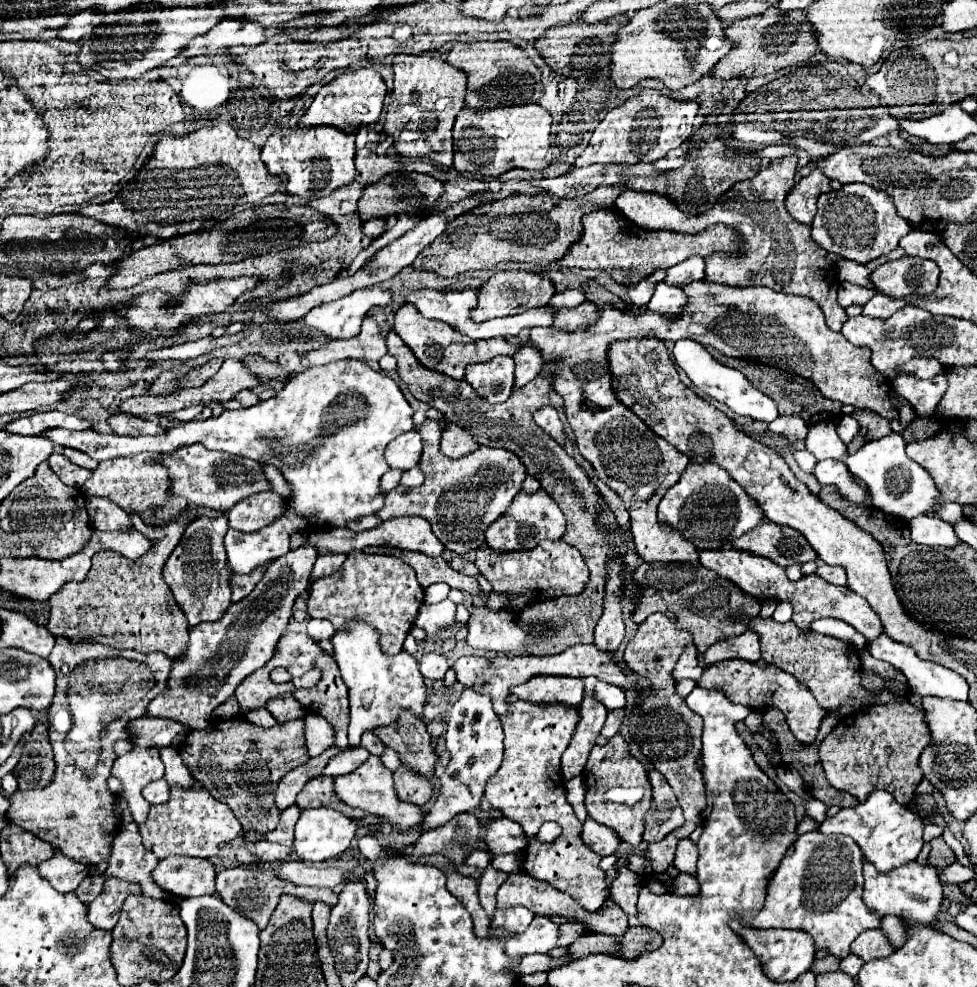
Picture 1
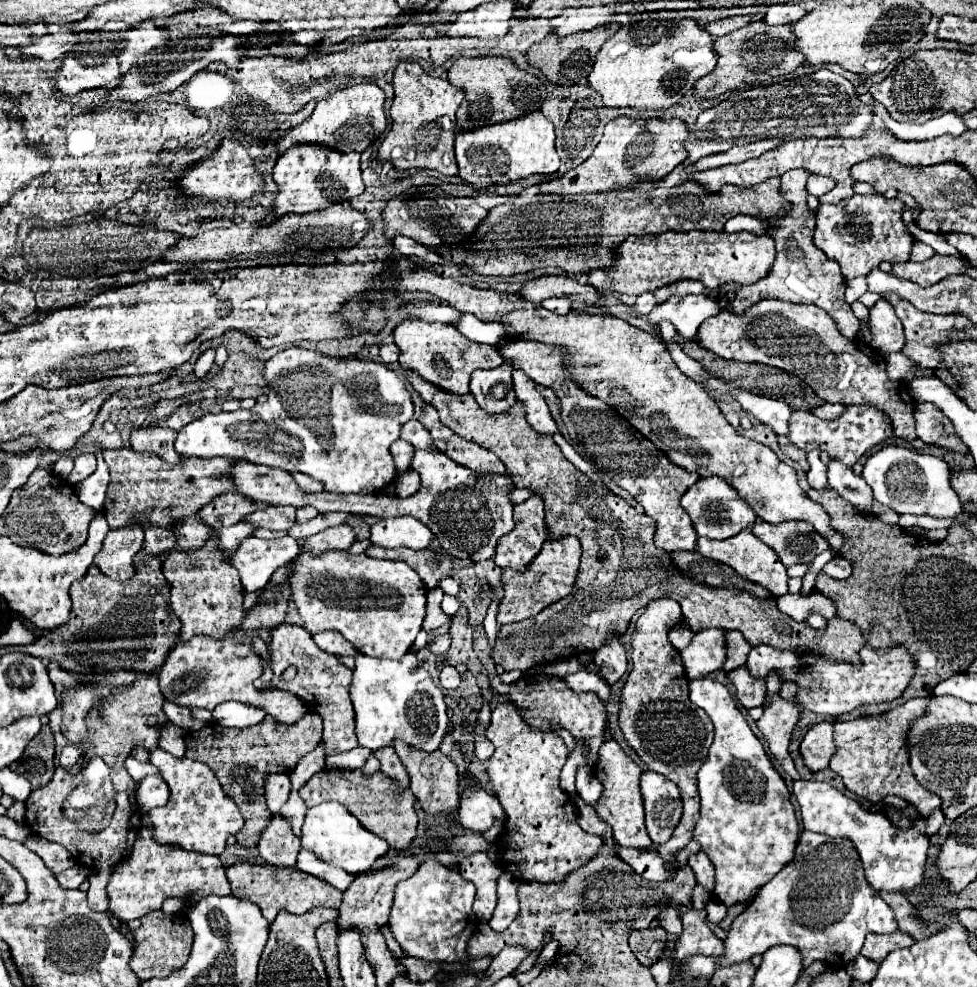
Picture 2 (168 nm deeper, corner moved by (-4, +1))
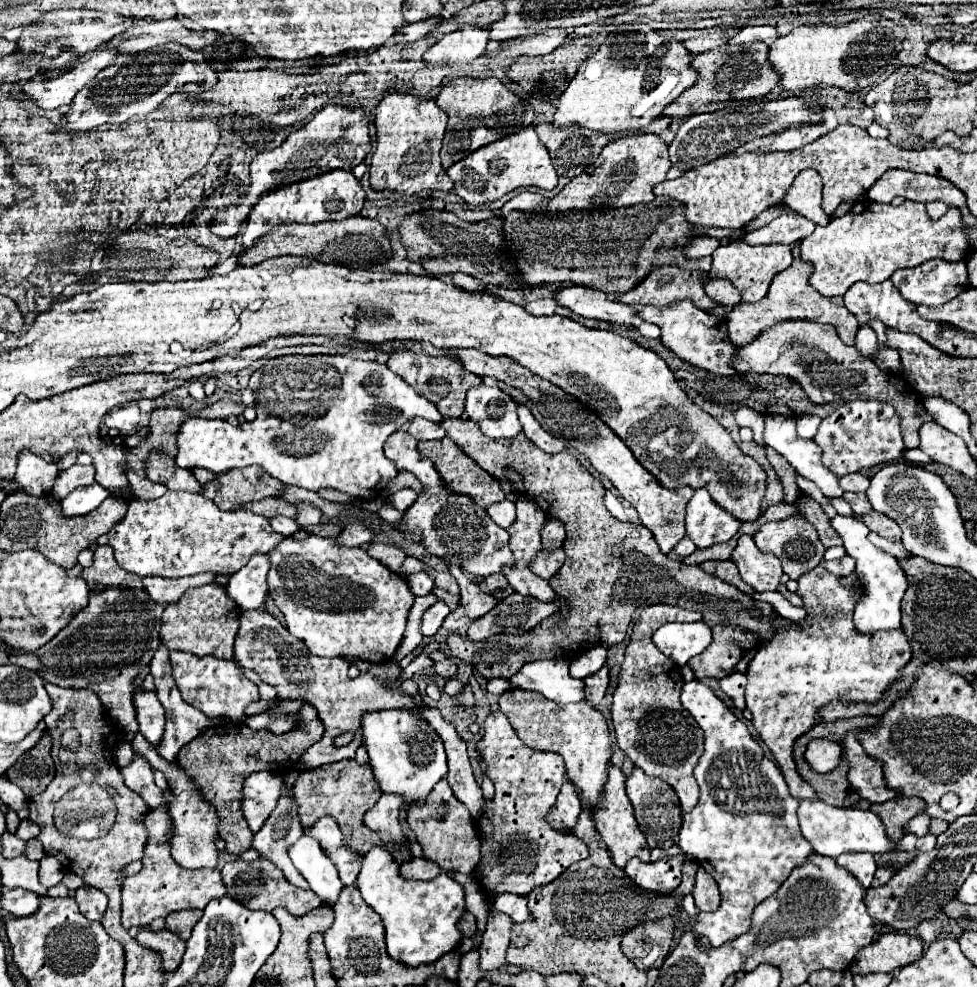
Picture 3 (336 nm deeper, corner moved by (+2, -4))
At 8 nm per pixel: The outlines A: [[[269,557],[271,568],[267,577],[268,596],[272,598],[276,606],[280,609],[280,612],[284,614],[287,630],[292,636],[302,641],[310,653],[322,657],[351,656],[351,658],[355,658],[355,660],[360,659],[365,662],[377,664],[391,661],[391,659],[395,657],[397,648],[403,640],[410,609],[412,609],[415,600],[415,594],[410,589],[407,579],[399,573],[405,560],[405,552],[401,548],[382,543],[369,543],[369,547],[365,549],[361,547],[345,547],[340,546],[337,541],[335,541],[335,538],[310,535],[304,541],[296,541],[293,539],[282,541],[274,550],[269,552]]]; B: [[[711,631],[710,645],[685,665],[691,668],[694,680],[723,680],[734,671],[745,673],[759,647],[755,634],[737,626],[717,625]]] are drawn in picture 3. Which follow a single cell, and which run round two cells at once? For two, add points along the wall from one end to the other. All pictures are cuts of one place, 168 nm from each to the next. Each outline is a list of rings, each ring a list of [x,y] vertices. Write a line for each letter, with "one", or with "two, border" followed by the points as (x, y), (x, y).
A: two, border (366, 548), (366, 552), (371, 557), (398, 573)
B: one

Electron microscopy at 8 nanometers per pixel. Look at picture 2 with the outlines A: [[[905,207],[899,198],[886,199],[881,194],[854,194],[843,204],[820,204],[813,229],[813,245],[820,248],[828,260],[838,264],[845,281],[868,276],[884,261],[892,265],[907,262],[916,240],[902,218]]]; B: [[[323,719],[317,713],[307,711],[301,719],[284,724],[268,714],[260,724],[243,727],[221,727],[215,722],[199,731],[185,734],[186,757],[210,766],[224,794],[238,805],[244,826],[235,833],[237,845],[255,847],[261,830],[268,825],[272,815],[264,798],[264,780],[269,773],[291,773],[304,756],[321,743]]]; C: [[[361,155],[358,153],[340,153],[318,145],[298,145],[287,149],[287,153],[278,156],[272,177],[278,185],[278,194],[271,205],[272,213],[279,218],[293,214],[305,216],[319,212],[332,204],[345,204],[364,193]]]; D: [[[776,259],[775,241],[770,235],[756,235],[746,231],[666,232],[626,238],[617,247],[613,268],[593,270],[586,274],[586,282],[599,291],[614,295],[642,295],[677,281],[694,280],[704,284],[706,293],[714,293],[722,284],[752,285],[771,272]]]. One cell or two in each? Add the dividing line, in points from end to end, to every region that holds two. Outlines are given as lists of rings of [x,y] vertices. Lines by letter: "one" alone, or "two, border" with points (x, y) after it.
A: one
B: one
C: one
D: one

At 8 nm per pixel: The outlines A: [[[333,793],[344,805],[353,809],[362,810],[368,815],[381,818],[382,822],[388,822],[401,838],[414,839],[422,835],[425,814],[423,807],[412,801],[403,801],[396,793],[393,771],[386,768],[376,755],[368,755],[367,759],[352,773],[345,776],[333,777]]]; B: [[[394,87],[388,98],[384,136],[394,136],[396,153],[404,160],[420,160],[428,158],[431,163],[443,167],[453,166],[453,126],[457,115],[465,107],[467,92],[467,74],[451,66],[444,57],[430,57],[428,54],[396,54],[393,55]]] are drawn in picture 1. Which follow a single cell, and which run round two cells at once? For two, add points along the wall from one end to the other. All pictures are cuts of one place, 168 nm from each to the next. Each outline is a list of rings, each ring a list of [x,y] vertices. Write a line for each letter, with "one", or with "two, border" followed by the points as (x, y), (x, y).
A: one
B: one

